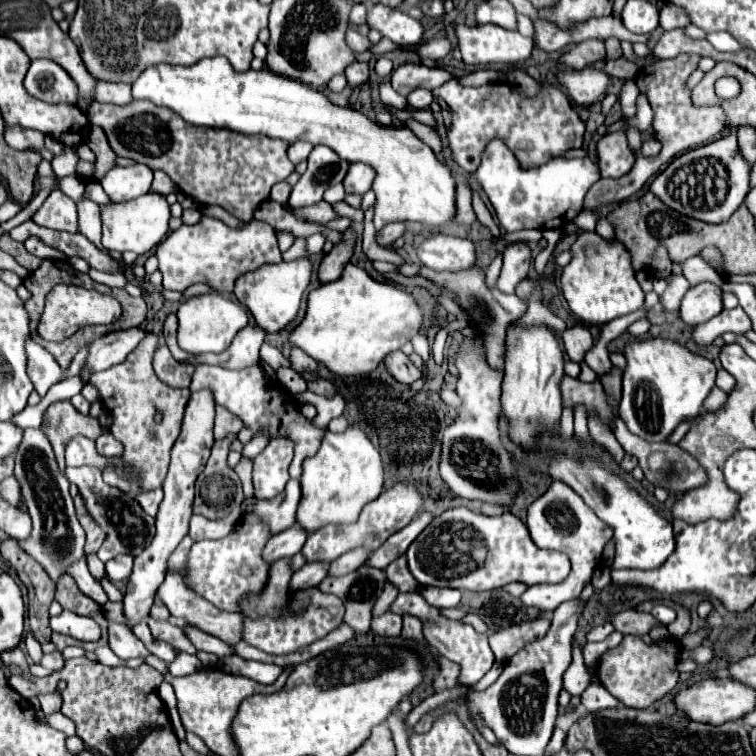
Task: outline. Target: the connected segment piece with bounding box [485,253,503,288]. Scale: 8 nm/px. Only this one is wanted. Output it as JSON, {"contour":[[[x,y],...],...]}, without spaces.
{"contour":[[[498,253],[497,256],[493,259],[489,266],[486,267],[486,284],[490,286],[496,285],[497,278],[500,274],[500,270],[502,267],[503,255],[502,253]]]}

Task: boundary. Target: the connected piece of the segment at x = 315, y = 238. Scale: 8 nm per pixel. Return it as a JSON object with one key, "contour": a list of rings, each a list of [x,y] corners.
{"contour":[[[318,232],[318,234],[312,234],[312,236],[306,238],[306,250],[308,250],[310,254],[320,254],[324,242],[326,242],[326,236],[324,236],[324,234],[320,234],[320,232]]]}

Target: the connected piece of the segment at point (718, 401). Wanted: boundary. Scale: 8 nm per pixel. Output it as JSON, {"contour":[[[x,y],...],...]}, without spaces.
{"contour":[[[714,388],[712,396],[708,396],[708,402],[704,402],[704,412],[716,412],[720,410],[728,400],[728,394],[722,392],[720,388]]]}

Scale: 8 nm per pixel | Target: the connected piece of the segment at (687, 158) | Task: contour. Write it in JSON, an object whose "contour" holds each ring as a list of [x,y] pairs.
{"contour":[[[730,132],[720,140],[674,158],[670,166],[652,180],[650,192],[684,216],[716,224],[728,220],[744,202],[750,192],[750,170],[752,166],[740,154],[736,132]]]}

